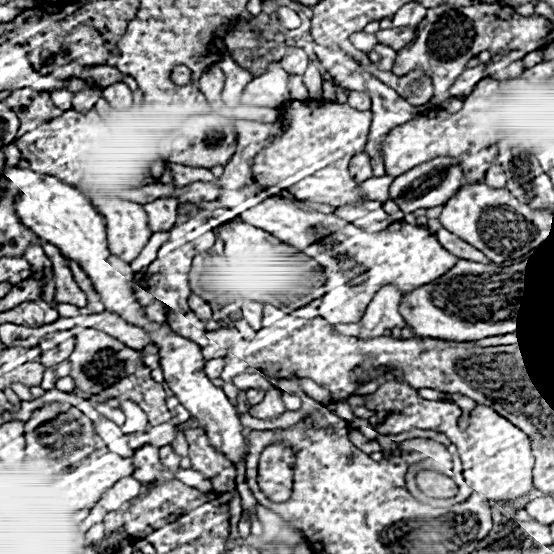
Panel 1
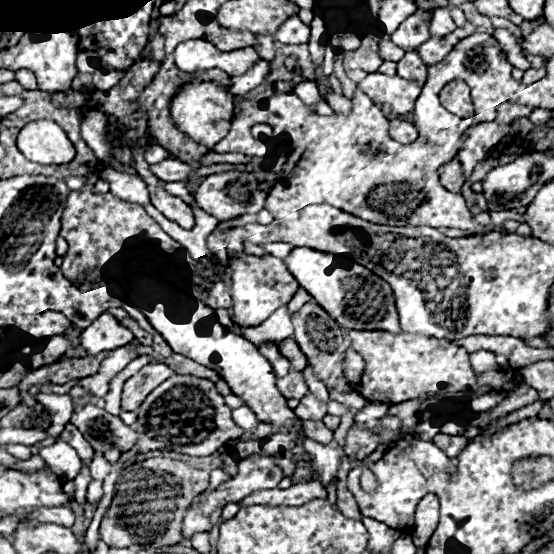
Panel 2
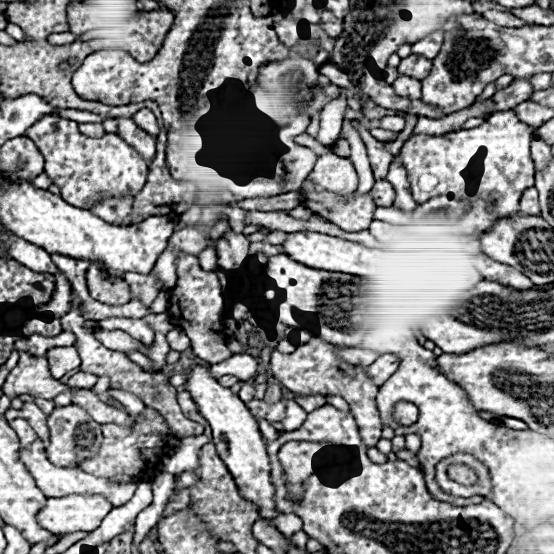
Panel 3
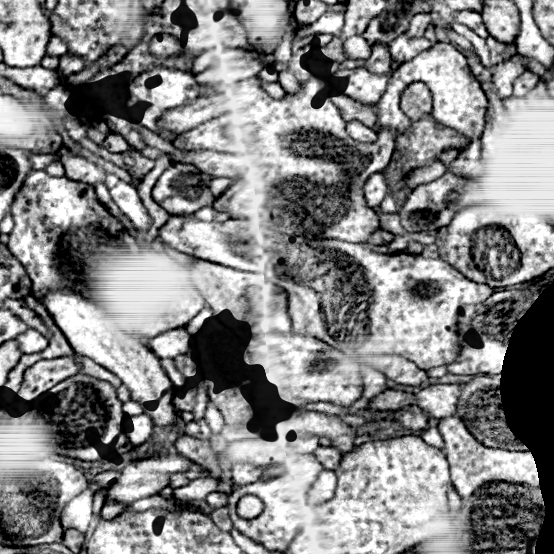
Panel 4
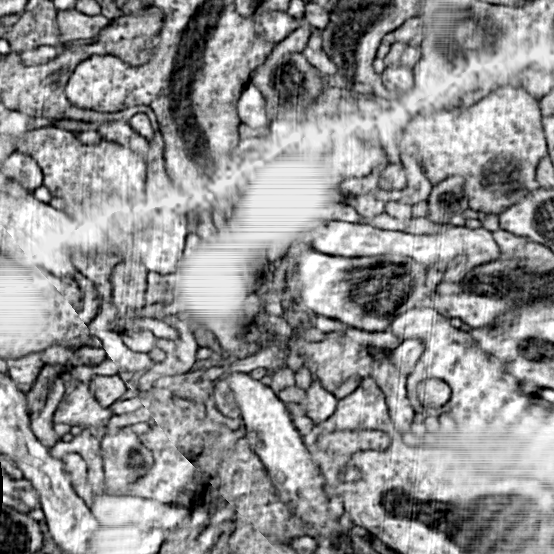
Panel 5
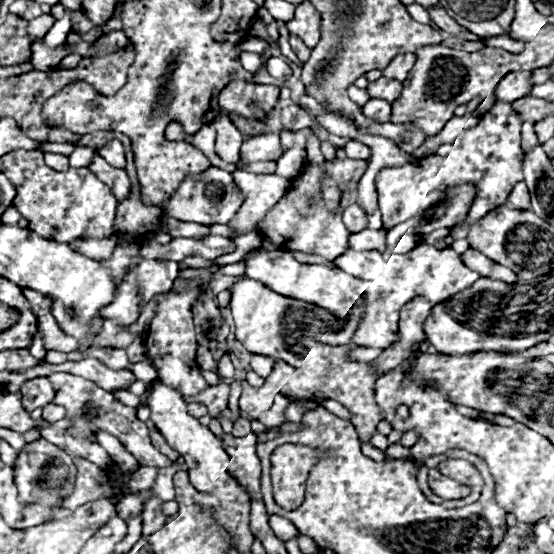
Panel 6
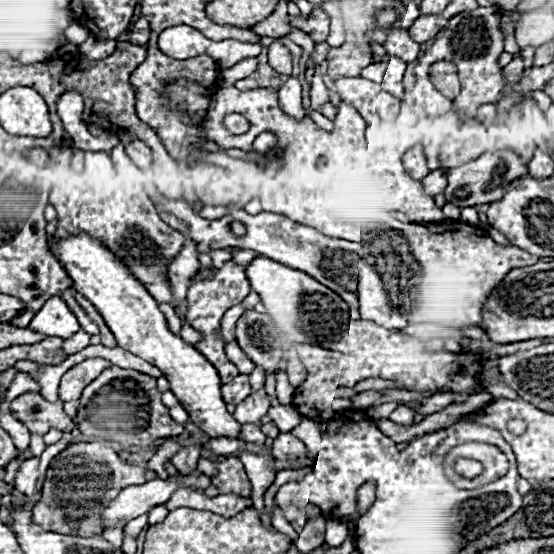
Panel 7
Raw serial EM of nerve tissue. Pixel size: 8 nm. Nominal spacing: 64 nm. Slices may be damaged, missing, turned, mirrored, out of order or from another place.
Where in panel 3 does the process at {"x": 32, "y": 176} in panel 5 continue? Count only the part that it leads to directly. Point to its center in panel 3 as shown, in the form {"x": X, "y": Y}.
{"x": 20, "y": 159}

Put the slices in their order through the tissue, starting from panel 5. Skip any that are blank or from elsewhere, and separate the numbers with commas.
5, 3, 6, 1, 7, 2, 4

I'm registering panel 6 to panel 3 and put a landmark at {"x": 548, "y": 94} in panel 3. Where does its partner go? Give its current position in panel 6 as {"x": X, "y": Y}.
{"x": 538, "y": 92}

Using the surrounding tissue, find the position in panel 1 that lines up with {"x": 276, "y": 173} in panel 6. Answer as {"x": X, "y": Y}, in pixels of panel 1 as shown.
{"x": 278, "y": 121}

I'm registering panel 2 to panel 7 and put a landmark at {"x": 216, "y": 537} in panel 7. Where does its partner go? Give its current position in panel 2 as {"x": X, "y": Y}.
{"x": 290, "y": 532}

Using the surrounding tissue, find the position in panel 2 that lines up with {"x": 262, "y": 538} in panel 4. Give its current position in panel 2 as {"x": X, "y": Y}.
{"x": 385, "y": 513}

